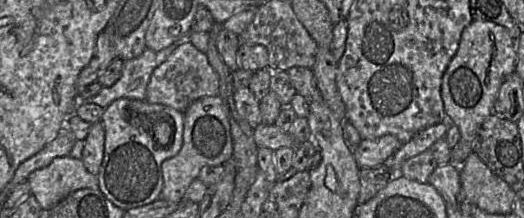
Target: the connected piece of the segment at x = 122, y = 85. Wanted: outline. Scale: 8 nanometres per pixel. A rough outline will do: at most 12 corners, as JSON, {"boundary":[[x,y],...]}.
{"boundary":[[188,39],[123,61],[121,77],[85,102],[145,100],[155,68]]}

